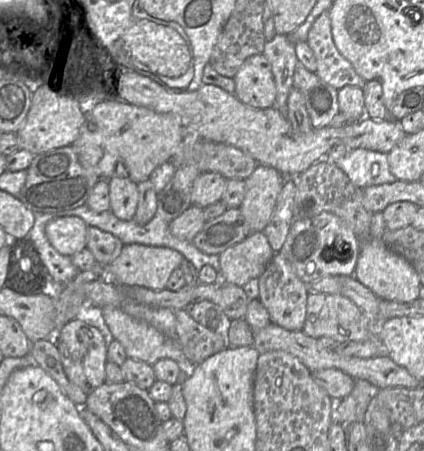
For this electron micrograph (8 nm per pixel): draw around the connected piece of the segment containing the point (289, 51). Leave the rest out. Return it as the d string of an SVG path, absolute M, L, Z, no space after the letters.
M276 34L272 40L266 41L262 53L271 64L276 85L277 95L273 107L283 115L286 115L295 68L299 63L294 45L286 35Z

